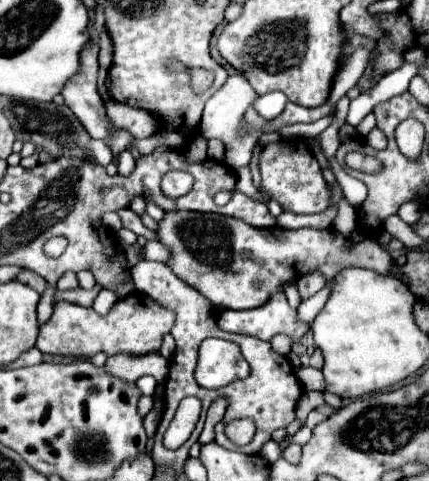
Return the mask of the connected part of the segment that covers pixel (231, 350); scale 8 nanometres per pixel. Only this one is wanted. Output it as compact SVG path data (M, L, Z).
M207 338L201 344L195 378L203 388L223 388L249 373L249 365L236 344L217 338Z

